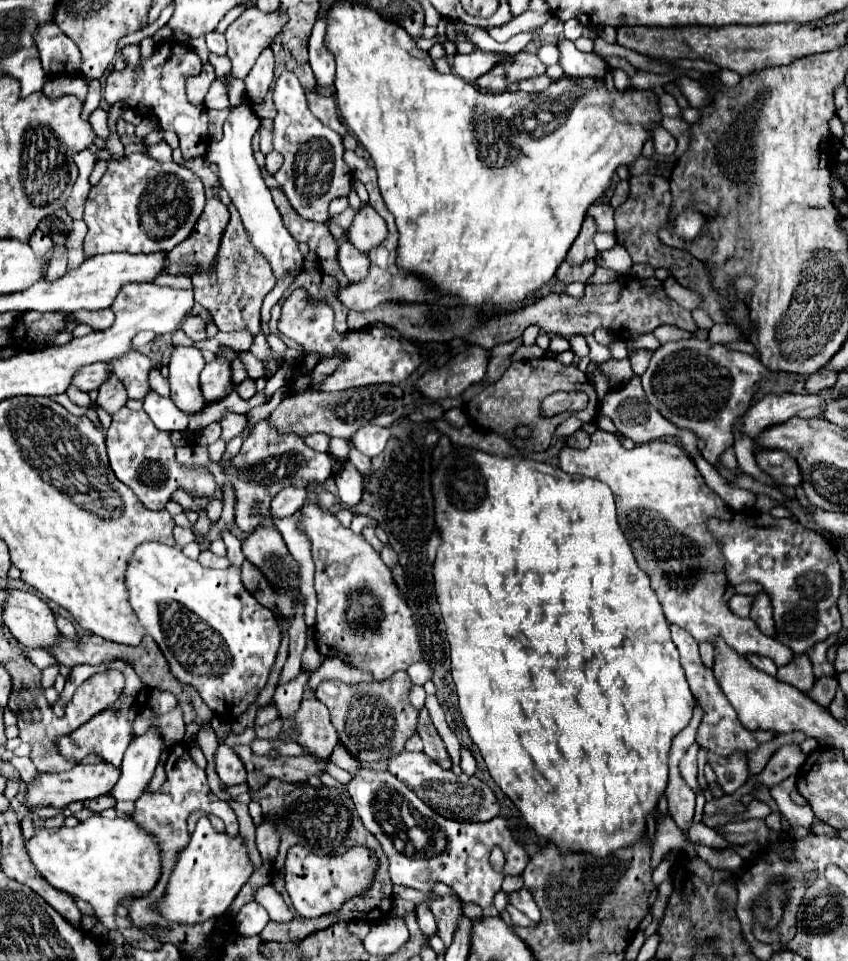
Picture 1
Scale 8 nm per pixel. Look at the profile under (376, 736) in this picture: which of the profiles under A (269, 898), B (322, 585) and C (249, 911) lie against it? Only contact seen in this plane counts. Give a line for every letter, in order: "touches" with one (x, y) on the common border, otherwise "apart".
A: apart
B: touches (389, 677)
C: apart

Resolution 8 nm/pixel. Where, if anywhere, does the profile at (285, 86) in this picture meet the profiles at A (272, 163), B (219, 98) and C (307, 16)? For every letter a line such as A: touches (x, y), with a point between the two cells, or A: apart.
A: touches (282, 157)
B: apart
C: touches (296, 77)

